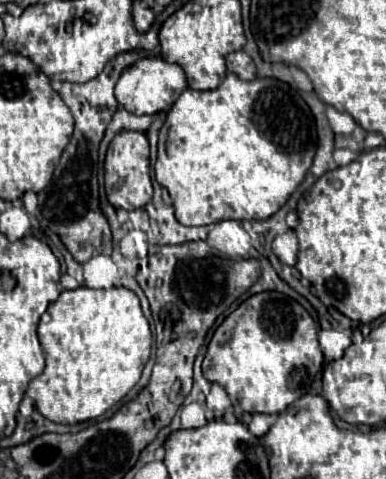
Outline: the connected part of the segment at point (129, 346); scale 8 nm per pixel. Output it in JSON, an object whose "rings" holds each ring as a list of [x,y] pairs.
{"rings":[[[79,286],[75,290],[63,290],[59,294],[59,298],[55,302],[49,304],[49,308],[45,310],[45,314],[41,316],[41,322],[39,322],[39,342],[43,346],[43,352],[45,352],[45,370],[33,378],[27,386],[27,396],[31,396],[35,400],[35,408],[49,420],[53,422],[59,422],[59,424],[77,424],[77,422],[85,422],[85,420],[93,420],[97,416],[101,416],[103,412],[107,412],[113,404],[117,404],[141,378],[141,372],[145,366],[145,362],[149,360],[149,354],[151,354],[151,328],[149,328],[149,322],[147,318],[143,316],[141,312],[141,304],[139,304],[139,298],[135,292],[131,292],[129,288],[109,288],[109,290],[91,290],[87,286]]]}

